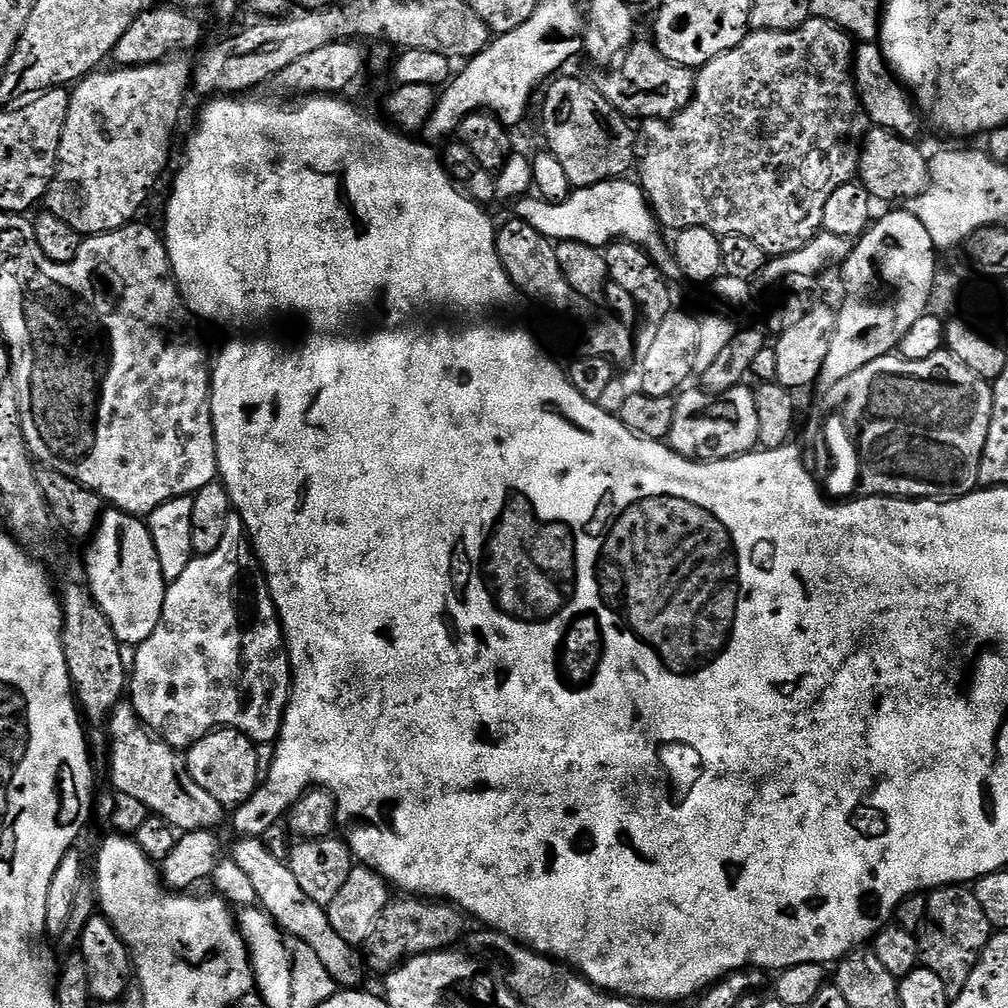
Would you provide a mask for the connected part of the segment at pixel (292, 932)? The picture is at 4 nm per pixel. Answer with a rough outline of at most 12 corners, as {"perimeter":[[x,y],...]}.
{"perimeter":[[237,839],[230,859],[259,907],[318,954],[344,990],[361,987],[361,953],[330,926],[263,839]]}

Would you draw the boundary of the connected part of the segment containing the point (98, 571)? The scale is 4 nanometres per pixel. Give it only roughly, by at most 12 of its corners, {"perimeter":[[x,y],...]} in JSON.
{"perimeter":[[109,507],[82,559],[121,645],[154,634],[166,591],[141,517]]}

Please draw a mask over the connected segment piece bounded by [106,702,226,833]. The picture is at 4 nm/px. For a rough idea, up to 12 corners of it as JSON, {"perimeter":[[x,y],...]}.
{"perimeter":[[131,703],[106,721],[113,786],[181,833],[224,805]]}

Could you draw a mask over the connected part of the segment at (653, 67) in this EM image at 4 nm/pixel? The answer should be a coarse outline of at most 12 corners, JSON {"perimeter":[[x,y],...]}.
{"perimeter":[[643,38],[598,80],[626,118],[671,118],[696,72]]}

